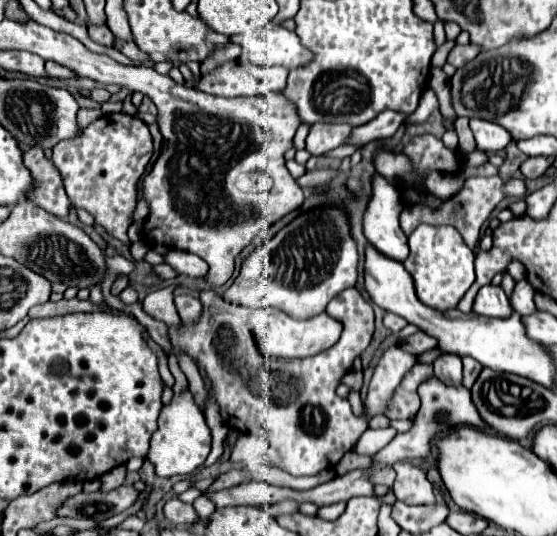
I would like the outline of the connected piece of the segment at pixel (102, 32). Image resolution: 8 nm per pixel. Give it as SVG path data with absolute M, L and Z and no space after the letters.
M88 23L88 35L92 41L104 46L112 46L114 37L106 23L100 23L100 25L90 25Z

